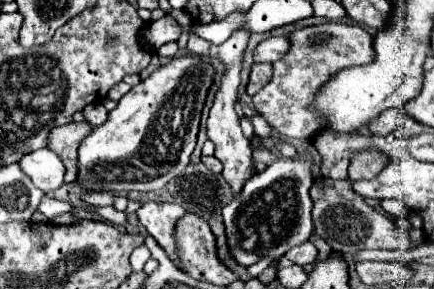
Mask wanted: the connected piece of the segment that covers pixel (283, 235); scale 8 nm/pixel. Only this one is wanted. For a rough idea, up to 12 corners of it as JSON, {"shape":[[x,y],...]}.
{"shape":[[311,153],[275,157],[223,207],[241,267],[309,241]]}

